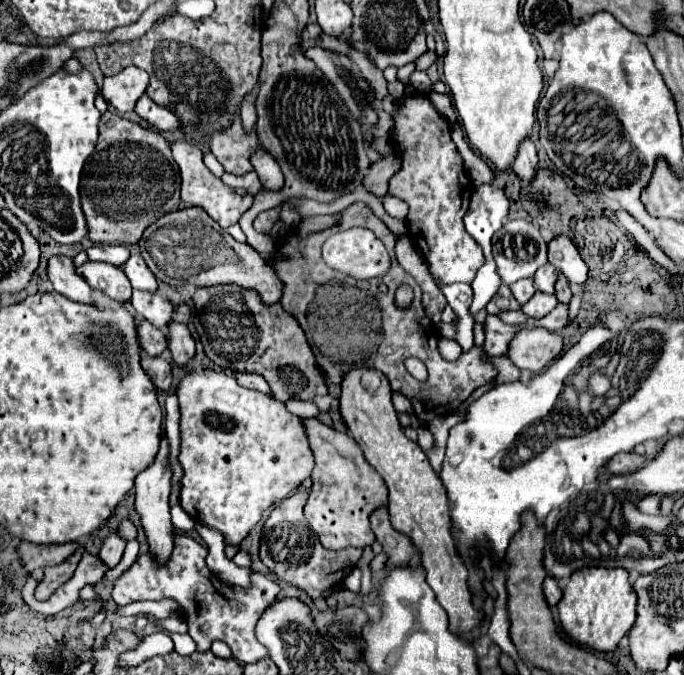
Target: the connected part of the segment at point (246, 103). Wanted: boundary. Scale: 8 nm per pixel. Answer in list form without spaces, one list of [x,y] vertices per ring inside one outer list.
[[[255,91],[248,94],[240,106],[240,117],[246,132],[249,132],[253,128],[255,121],[257,120],[254,100]]]

